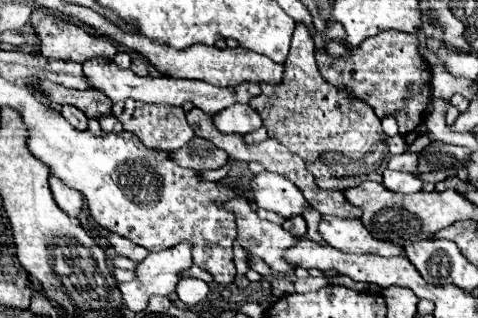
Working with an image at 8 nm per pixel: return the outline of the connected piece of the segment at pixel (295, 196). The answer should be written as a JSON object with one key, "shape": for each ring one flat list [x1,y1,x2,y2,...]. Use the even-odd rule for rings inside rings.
{"shape":[[264,171,250,181,248,199,252,199,262,209,282,215,284,219,304,215,304,209,310,207,294,183,270,171]]}

